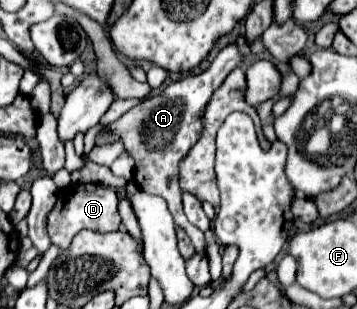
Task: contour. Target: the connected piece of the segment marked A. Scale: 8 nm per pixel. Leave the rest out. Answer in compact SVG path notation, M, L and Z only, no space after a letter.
M236 42L228 44L224 50L218 52L218 56L214 58L208 70L172 82L168 88L164 88L164 92L146 98L142 104L134 106L122 118L118 118L108 126L108 130L114 130L120 136L120 140L126 146L126 152L136 158L144 176L140 188L148 194L158 194L168 202L168 210L172 212L176 226L190 236L198 254L204 252L204 234L202 230L192 226L182 212L178 170L182 158L186 158L186 154L190 152L190 146L194 146L194 142L198 142L198 138L202 136L202 114L206 104L210 102L210 96L224 82L224 78L242 62L244 62L244 54L240 52L240 46Z

